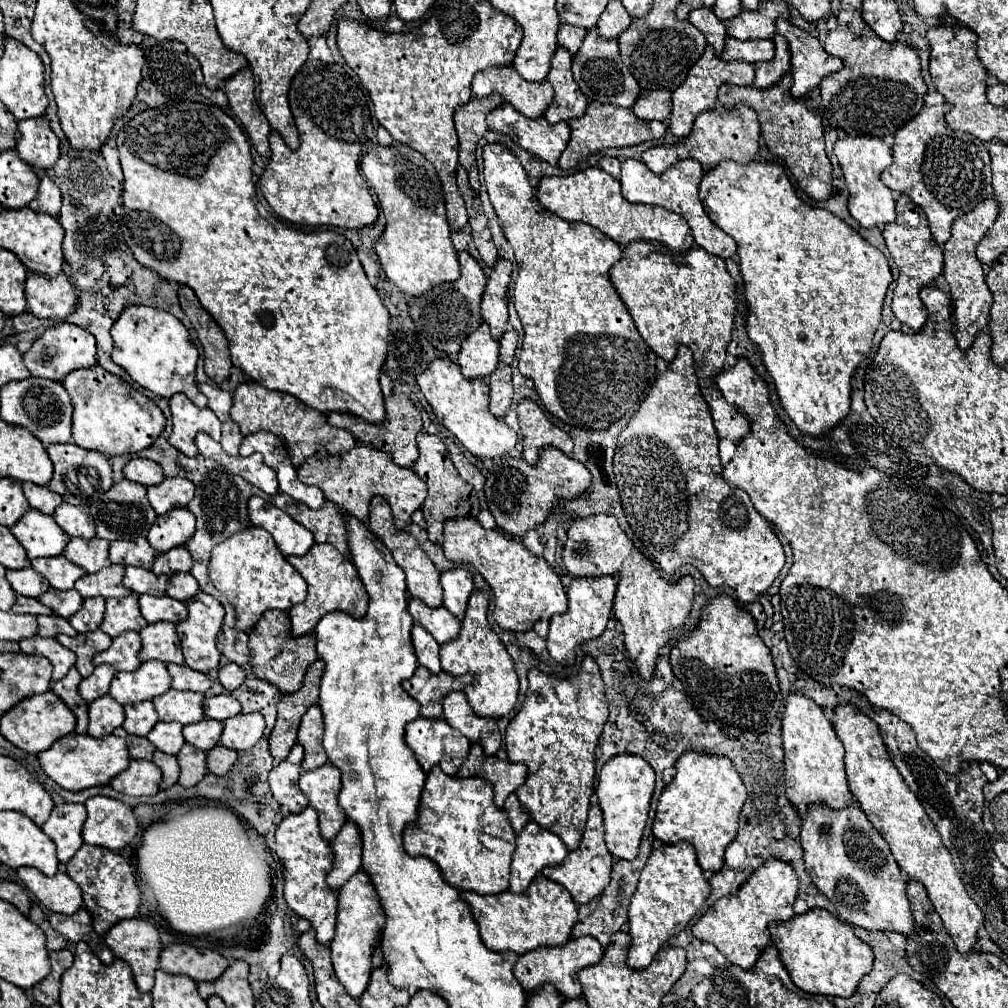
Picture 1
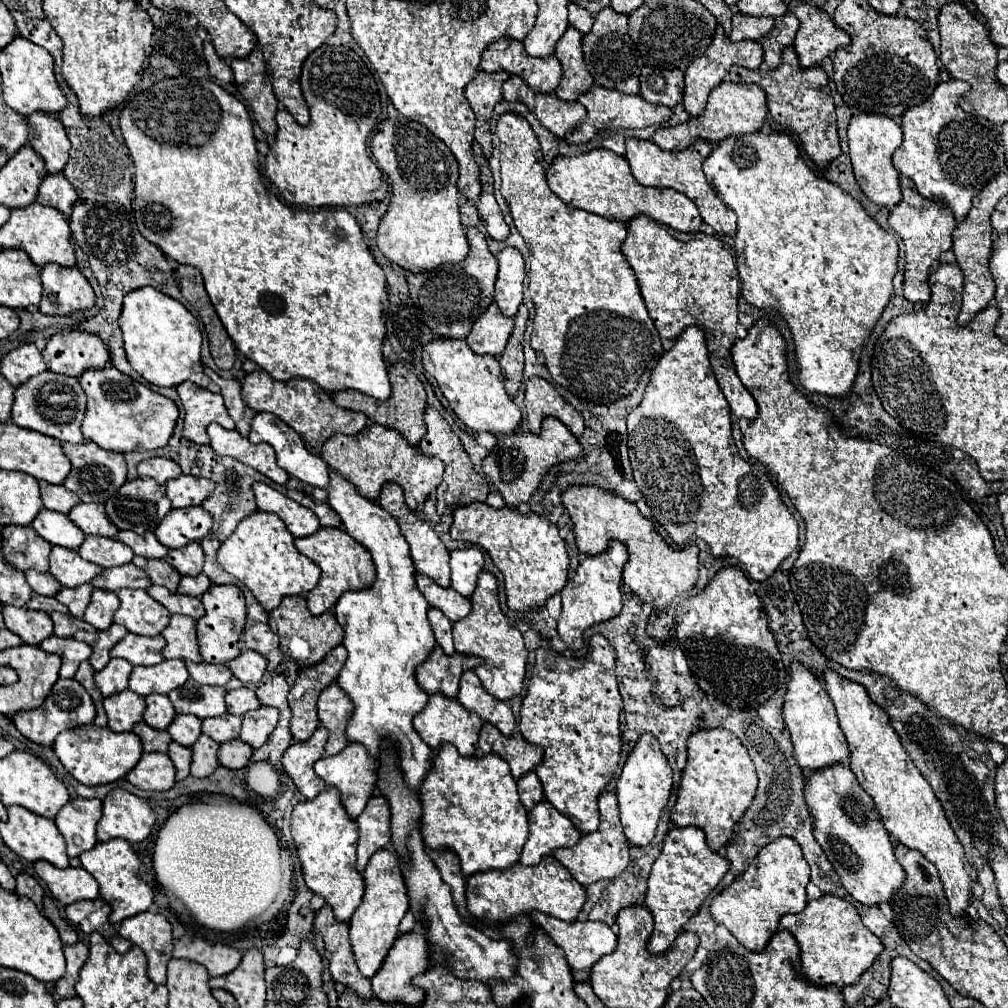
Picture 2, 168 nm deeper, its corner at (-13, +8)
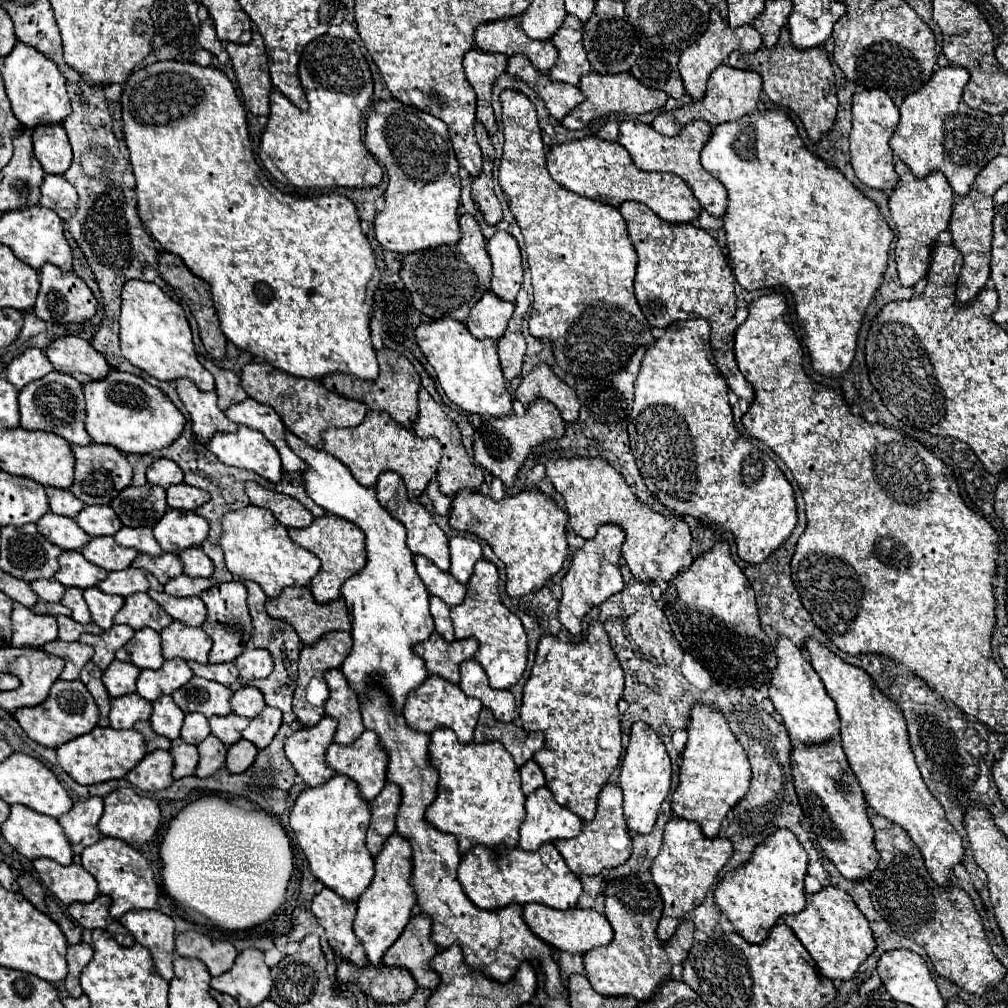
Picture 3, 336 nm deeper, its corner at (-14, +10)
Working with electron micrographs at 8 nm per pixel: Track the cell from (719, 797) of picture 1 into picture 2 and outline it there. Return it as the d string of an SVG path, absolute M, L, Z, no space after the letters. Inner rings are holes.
M702 729L688 737L688 765L682 773L670 819L676 827L700 827L706 833L708 847L718 851L732 841L734 825L750 807L756 785L754 763L742 741L726 729Z

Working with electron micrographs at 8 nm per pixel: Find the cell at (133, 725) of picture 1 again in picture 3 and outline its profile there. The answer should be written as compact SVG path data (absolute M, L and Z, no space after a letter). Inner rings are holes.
M169 695L159 697L153 701L153 715L151 725L157 735L163 735L167 739L177 739L181 733L185 713L175 705L175 701Z

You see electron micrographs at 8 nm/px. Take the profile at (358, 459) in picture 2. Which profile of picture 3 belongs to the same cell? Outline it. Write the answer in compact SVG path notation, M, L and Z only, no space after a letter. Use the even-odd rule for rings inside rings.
M369 411L353 429L327 429L323 433L323 447L327 453L345 463L353 477L365 487L373 487L383 471L399 471L411 499L417 499L425 491L427 483L437 473L437 463L441 457L441 445L435 441L435 437L415 437L411 429L393 421L391 415L377 411Z

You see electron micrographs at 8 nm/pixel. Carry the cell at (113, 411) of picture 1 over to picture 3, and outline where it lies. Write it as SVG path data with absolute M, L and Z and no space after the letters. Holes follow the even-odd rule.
M113 369L105 379L83 385L83 391L87 403L87 433L95 443L113 445L125 455L145 455L155 449L169 447L173 441L179 439L185 427L185 417L171 403L171 399L161 389L149 385L137 375Z

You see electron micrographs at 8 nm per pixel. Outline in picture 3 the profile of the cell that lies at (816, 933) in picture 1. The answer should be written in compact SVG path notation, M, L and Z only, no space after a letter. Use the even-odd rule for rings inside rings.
M823 887L821 891L807 895L805 909L797 915L785 915L783 919L809 951L821 975L829 979L851 979L859 965L875 951L875 939L869 929L869 921L857 909L851 895L837 887Z

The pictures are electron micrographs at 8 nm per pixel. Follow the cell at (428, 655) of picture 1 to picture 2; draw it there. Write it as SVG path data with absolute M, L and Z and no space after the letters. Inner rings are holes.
M438 609L428 611L428 619L432 625L432 631L436 635L438 645L444 649L446 655L454 655L454 645L452 645L452 623L442 615Z

